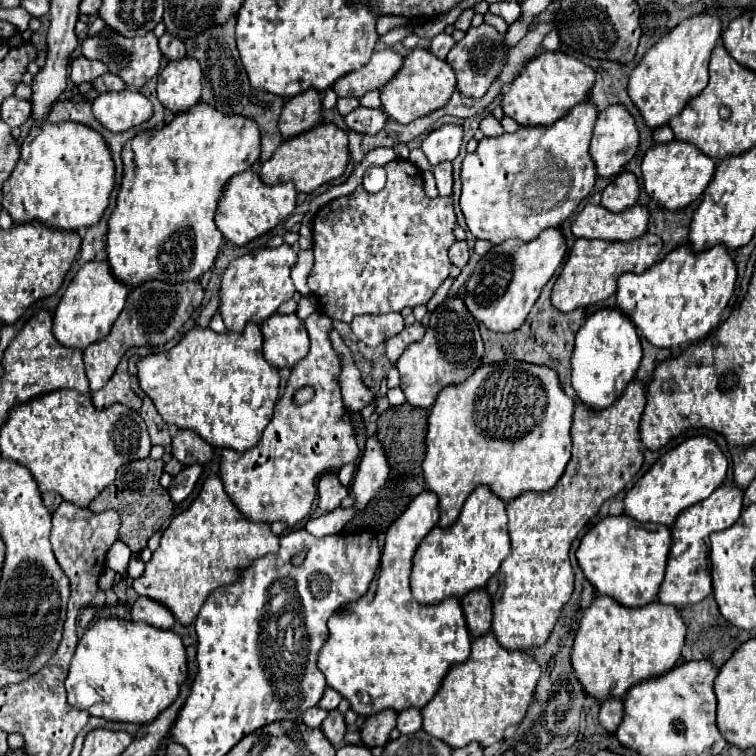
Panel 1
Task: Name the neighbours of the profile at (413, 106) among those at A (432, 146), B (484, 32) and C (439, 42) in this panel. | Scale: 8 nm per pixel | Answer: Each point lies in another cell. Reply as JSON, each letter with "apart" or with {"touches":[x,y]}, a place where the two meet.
{"A":"apart","B":{"touches":[453,72]},"C":{"touches":[435,55]}}

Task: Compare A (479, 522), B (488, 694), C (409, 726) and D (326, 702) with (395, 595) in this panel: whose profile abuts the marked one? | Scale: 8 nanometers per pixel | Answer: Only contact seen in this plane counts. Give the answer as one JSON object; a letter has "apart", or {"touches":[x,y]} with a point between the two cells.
{"A":{"touches":[410,576]},"B":{"touches":[448,670]},"C":{"touches":[410,707]},"D":{"touches":[335,690]}}

